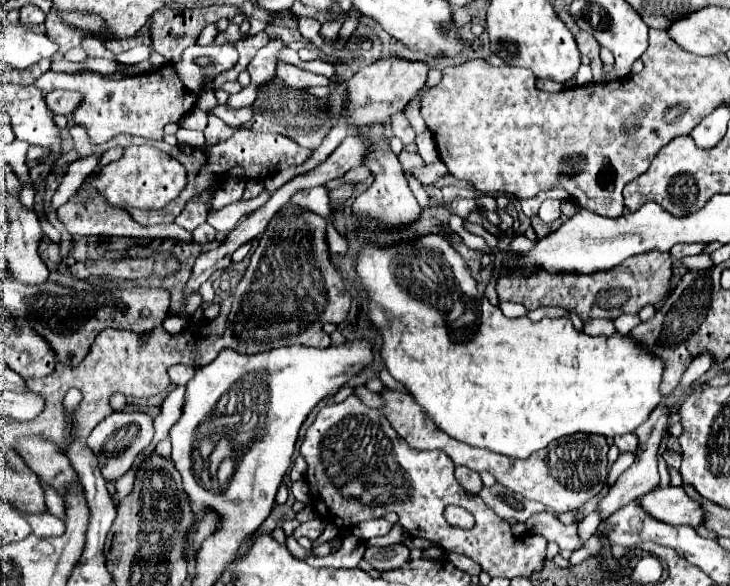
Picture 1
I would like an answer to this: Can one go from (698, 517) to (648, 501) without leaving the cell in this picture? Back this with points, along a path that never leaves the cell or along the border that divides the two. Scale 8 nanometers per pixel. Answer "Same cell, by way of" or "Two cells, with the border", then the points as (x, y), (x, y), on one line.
Same cell, by way of (673, 509)

